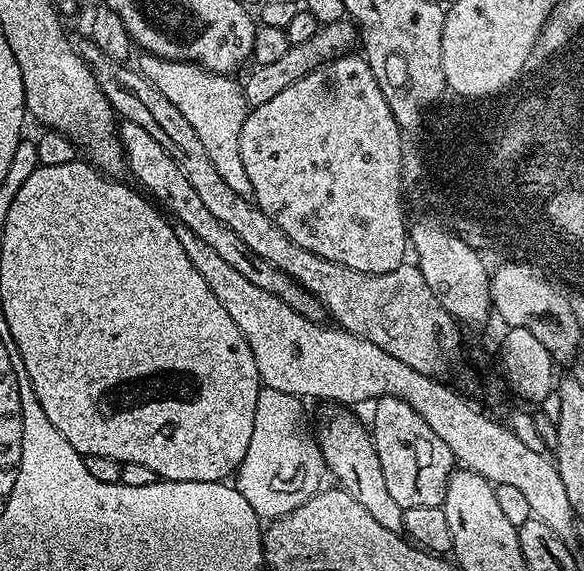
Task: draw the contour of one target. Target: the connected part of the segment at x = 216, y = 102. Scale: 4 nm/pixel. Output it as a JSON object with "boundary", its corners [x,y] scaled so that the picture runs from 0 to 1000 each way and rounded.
{"boundary":[[[245,91],[238,96],[236,124],[262,144],[289,179],[303,186],[322,208],[351,257],[354,271],[375,296],[375,308],[414,345],[433,347],[433,326],[420,287],[413,280],[411,242],[420,207],[430,186],[416,163],[414,149],[384,128],[361,126],[332,107],[284,105],[276,98]]]}

